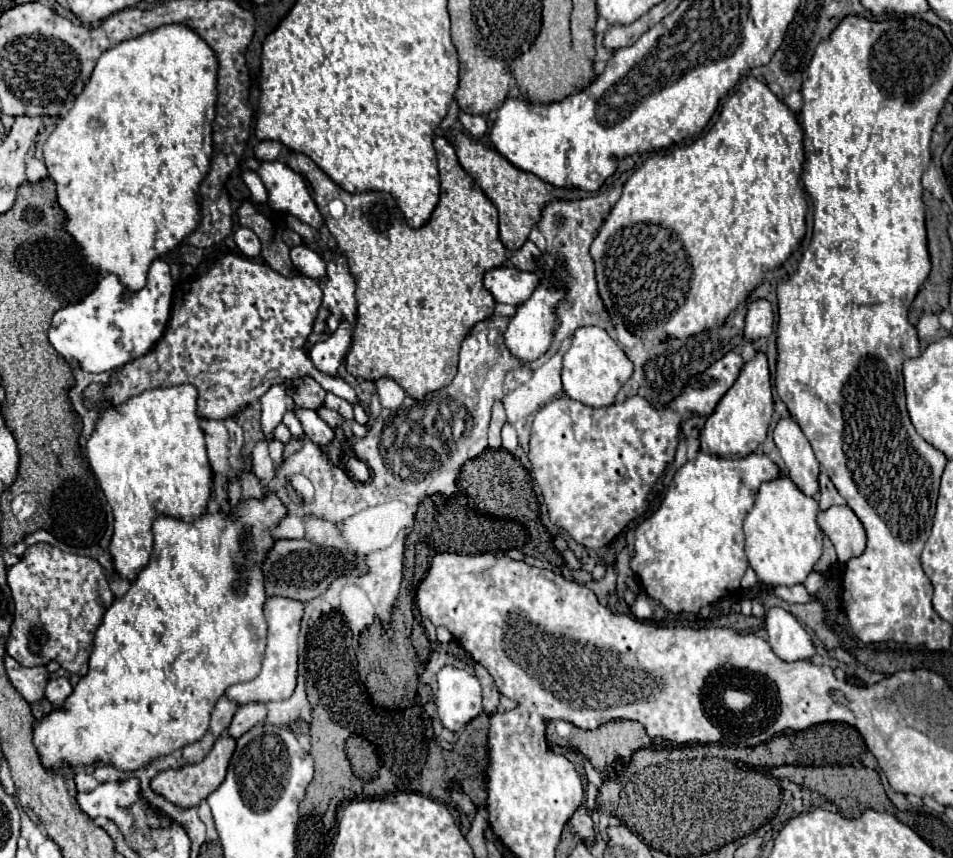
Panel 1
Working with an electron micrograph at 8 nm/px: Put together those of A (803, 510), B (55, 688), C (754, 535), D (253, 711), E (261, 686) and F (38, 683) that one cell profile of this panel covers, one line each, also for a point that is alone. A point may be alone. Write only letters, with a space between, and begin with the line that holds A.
A C
B
D
E
F

